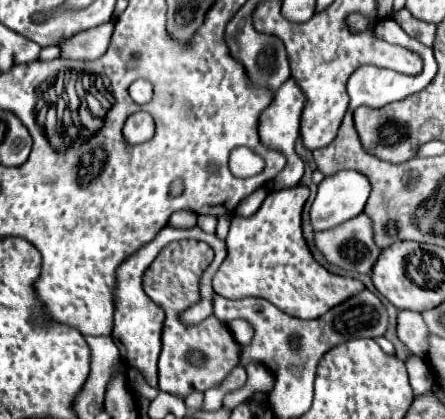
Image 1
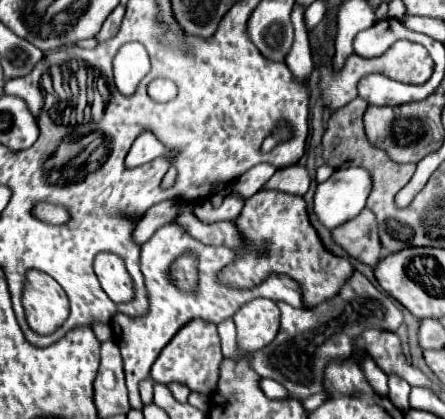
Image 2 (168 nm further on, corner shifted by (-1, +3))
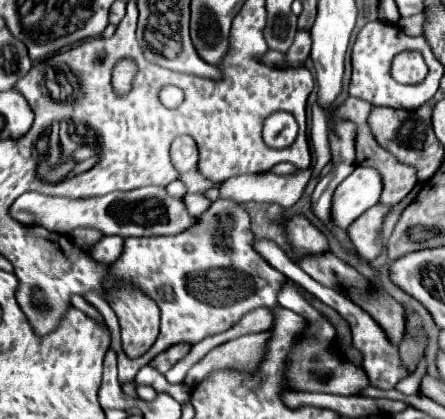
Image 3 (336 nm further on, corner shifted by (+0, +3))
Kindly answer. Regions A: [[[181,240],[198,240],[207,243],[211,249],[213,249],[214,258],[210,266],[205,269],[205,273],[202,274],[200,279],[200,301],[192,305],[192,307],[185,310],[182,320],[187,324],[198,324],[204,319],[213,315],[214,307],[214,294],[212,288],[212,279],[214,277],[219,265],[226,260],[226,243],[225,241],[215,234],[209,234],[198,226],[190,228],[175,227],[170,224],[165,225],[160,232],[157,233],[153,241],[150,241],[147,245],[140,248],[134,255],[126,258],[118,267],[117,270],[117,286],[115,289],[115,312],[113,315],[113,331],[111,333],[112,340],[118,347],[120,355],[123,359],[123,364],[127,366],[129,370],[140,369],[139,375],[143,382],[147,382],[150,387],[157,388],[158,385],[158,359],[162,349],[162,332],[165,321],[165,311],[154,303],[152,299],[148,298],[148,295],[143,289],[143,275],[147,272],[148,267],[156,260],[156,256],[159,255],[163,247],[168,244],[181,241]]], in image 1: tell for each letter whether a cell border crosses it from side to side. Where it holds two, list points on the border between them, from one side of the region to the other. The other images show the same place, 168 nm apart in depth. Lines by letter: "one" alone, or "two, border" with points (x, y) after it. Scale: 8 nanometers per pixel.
A: one

